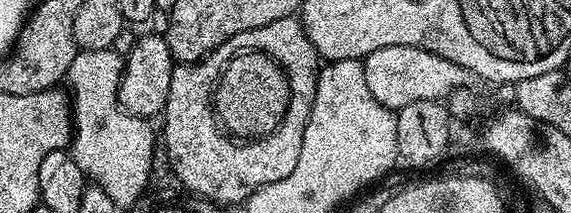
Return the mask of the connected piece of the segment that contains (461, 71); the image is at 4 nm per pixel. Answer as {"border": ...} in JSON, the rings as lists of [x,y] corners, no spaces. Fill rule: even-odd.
{"border":[[[387,46],[367,55],[363,61],[366,84],[383,107],[398,111],[421,100],[444,100],[452,91],[460,90],[471,79],[470,72],[455,62],[415,46]]]}

